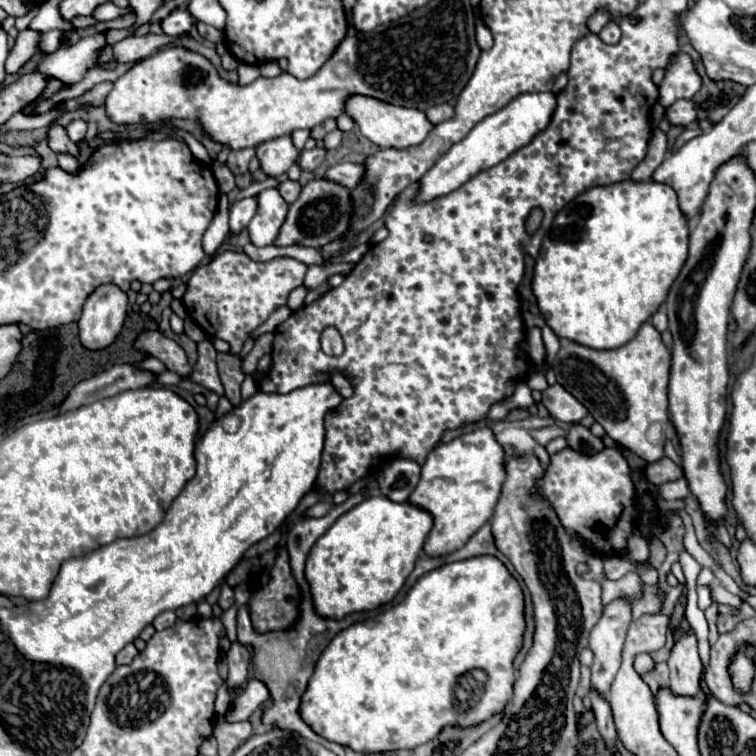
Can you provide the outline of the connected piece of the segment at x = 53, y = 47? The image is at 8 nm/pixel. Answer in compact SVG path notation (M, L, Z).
M47 31L43 33L41 39L41 51L43 53L53 53L59 49L59 39L61 39L61 31Z

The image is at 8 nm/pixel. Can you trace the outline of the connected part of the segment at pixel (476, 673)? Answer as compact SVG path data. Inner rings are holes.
M481 555L479 559L465 559L457 563L447 563L435 571L425 573L407 593L407 597L383 611L373 623L355 623L347 629L343 629L335 639L327 645L327 649L321 653L315 673L309 679L307 691L301 697L299 713L301 719L321 737L335 741L343 747L349 747L359 753L385 753L385 751L397 751L397 749L415 749L439 735L439 731L447 725L451 727L473 727L479 725L487 719L491 719L495 713L503 713L507 703L511 701L511 689L515 681L515 671L513 671L513 659L517 651L523 645L523 629L525 629L525 619L523 619L523 593L519 583L511 577L511 573L505 569L505 565L497 557Z

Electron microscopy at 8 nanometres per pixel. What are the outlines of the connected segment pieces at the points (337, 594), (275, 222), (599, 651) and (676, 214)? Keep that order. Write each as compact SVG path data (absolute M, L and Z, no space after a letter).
M383 495L369 497L343 513L335 525L315 543L305 563L305 579L311 587L313 607L317 615L325 619L343 619L351 613L363 613L387 605L403 587L407 575L413 571L415 561L423 549L423 541L433 527L433 519L427 511L409 503L391 503Z
M277 189L261 191L257 195L257 201L259 201L259 209L249 223L251 243L257 247L273 245L279 235L279 229L287 217L289 205L283 201L283 197L279 195Z
M609 603L589 635L589 647L595 653L595 661L591 665L591 689L595 689L599 697L607 697L621 667L621 647L629 623L631 603Z
M627 179L611 187L593 187L577 195L557 213L535 261L531 289L541 317L557 337L571 339L591 349L617 349L629 343L639 327L667 299L667 291L687 259L687 241L687 219L669 185Z

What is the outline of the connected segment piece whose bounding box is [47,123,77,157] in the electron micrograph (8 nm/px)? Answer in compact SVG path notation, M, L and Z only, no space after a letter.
M51 125L49 133L47 133L47 141L49 141L49 147L59 153L59 151L67 151L67 153L73 153L77 157L77 145L67 137L65 129L61 125Z

